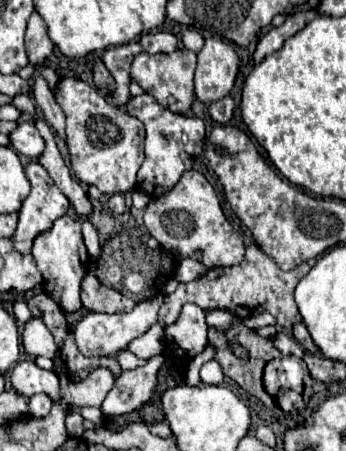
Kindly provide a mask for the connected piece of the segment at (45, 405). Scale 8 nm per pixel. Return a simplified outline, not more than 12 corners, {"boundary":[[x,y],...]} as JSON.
{"boundary":[[46,394],[30,398],[28,408],[34,418],[44,418],[52,408]]}

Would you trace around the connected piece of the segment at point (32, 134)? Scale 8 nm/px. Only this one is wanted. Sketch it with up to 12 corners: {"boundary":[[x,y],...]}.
{"boundary":[[20,122],[8,136],[10,146],[38,158],[44,140],[32,122]]}

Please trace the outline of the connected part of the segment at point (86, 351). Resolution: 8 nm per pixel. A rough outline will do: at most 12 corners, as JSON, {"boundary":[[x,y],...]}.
{"boundary":[[164,296],[126,314],[92,312],[74,328],[84,356],[114,356],[158,322]]}

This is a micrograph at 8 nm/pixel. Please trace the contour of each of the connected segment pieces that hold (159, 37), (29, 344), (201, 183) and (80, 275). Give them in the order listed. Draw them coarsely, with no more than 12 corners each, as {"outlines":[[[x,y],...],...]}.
{"outlines":[[[150,32],[140,38],[144,52],[170,54],[178,38],[170,32]],[[32,318],[22,334],[30,356],[54,358],[58,346],[42,320]],[[188,170],[152,198],[144,226],[176,258],[244,260],[208,180]],[[78,216],[40,232],[32,256],[46,292],[78,310],[88,252]]]}

